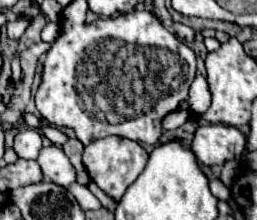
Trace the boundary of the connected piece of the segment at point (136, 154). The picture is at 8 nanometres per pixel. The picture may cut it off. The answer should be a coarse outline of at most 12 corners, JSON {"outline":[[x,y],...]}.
{"outline":[[105,136],[85,146],[91,180],[115,200],[149,154],[139,142]]}

